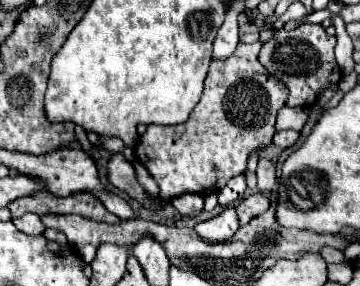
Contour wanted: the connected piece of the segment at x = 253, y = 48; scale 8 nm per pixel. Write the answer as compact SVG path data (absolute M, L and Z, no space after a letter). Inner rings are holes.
M261 42L253 44L237 44L235 52L225 60L211 60L209 74L205 80L205 92L201 102L193 108L189 120L185 124L177 126L147 126L147 132L139 138L135 146L135 154L141 160L141 164L151 172L151 176L157 180L161 194L165 200L171 200L181 194L213 194L219 192L233 176L243 174L247 168L247 160L255 150L265 150L271 144L271 138L275 134L275 116L277 110L285 106L285 100L289 96L287 86L279 82L275 76L271 76L263 64L259 64L257 56L261 50ZM259 110L265 110L265 120L259 122Z

